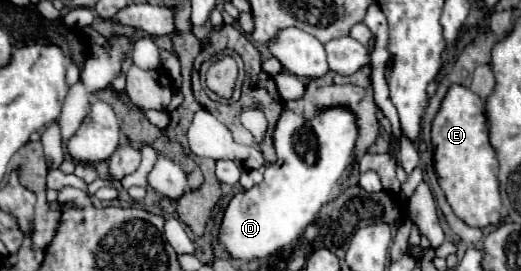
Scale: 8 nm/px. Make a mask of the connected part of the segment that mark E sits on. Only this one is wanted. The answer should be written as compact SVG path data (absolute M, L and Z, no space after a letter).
M449 86L439 112L431 124L431 144L435 148L435 172L449 206L469 226L489 226L501 222L501 196L497 182L497 158L489 144L485 102L467 86Z

